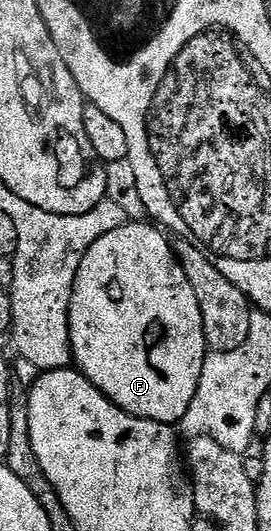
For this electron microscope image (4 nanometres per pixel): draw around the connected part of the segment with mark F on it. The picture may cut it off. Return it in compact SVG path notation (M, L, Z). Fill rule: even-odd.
M127 222L92 242L76 274L70 341L78 371L117 408L174 426L192 404L208 345L198 295L165 235L153 223Z

